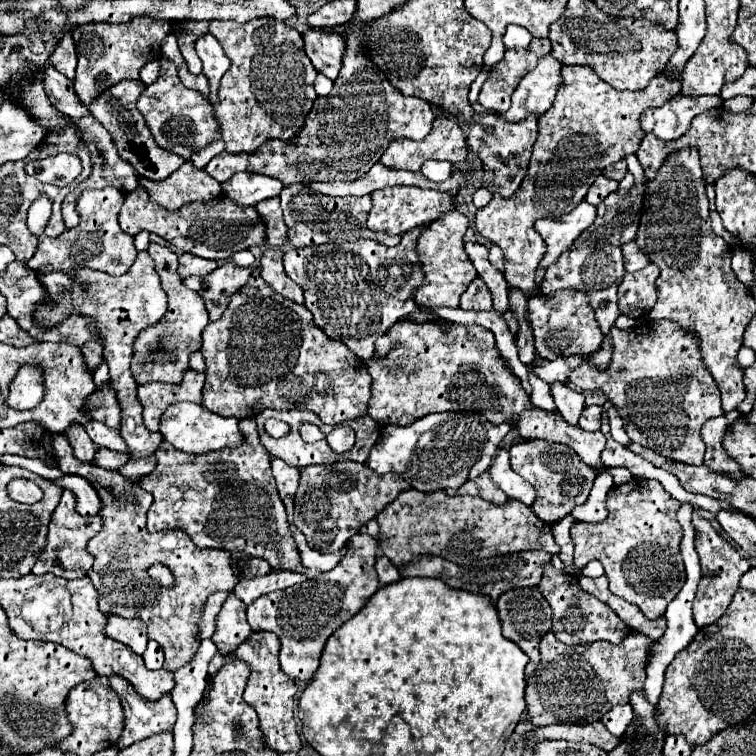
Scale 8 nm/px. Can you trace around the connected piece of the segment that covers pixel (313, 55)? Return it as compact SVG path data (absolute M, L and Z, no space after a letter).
M307 29L303 33L303 41L305 41L305 53L311 59L313 67L331 81L335 81L345 53L345 37L333 31Z

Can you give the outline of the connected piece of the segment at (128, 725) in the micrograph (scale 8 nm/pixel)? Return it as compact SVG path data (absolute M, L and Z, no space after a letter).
M111 675L109 683L111 689L117 691L121 705L125 709L125 731L117 743L121 749L133 745L135 741L147 739L153 733L173 729L177 711L169 695L163 695L163 699L159 701L147 701L139 699L139 695L131 691L131 685L121 675Z

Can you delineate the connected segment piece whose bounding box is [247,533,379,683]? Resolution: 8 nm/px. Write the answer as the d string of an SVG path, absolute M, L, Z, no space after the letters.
M355 535L345 547L343 559L317 579L309 579L301 585L287 587L283 591L267 593L247 607L247 621L253 631L273 631L279 635L281 671L293 677L297 683L307 683L319 669L319 657L329 635L349 621L377 591L379 581L375 573L377 539L369 535Z

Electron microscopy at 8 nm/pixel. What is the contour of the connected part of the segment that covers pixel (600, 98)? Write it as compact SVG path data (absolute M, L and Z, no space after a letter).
M565 65L561 71L563 85L555 95L555 103L539 117L539 137L519 191L511 199L491 199L475 217L475 229L481 237L503 251L507 283L527 295L537 289L533 275L545 251L545 243L535 235L533 223L541 217L557 219L575 209L607 165L633 155L645 135L639 125L639 115L647 107L661 107L667 99L679 95L683 79L683 75L667 77L659 73L641 91L619 91L603 83L591 67Z

